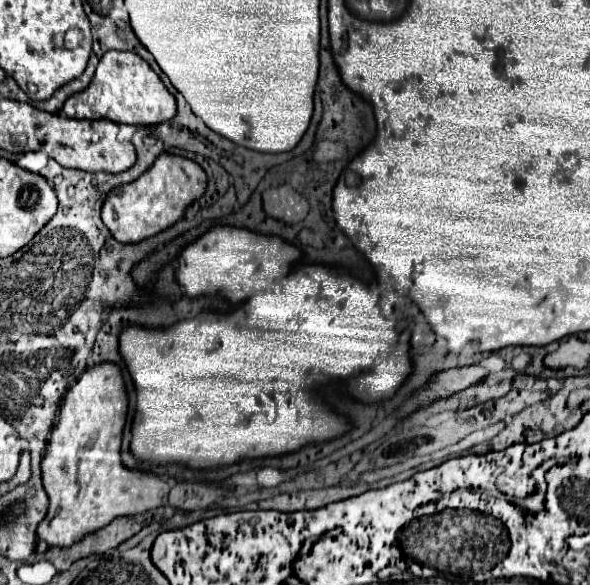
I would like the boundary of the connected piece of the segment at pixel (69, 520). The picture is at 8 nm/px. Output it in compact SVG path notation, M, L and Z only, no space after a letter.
M99 362L85 370L65 394L41 462L49 512L37 536L49 546L71 546L117 516L139 514L167 502L169 484L151 472L137 472L121 462L121 438L129 398L121 368Z

